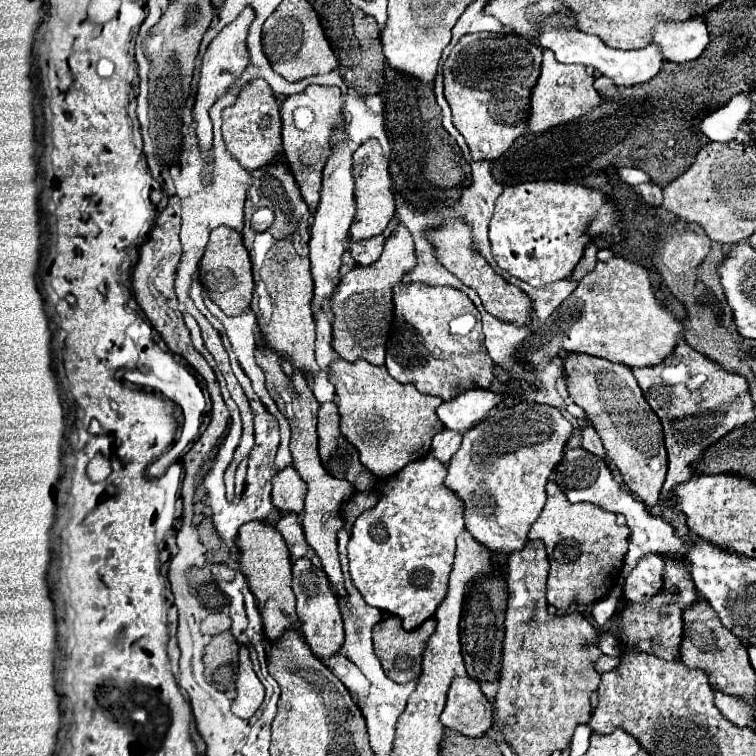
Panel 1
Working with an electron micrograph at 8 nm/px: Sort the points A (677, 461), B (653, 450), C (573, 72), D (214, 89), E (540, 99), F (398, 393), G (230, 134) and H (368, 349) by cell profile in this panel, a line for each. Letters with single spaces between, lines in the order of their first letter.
A
B
C E
D
F
G
H

